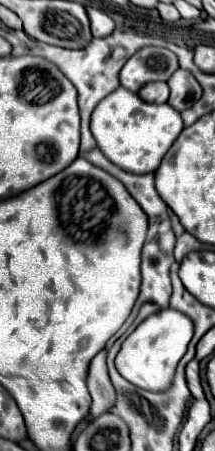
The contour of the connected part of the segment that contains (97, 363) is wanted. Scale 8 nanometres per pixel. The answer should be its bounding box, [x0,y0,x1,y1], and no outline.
[87,348,117,420]

